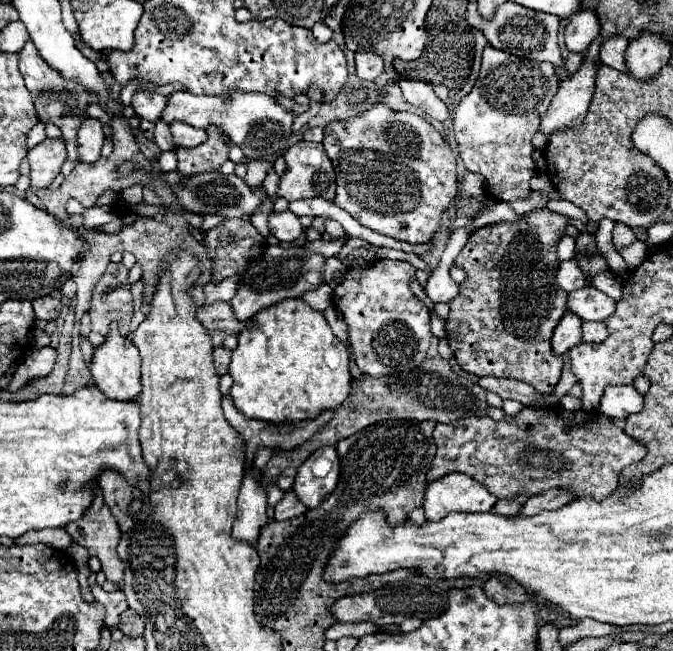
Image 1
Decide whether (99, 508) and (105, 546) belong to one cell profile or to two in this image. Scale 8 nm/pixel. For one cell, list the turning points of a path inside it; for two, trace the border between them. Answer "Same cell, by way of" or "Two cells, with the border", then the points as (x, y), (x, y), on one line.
Same cell, by way of (103, 526)

